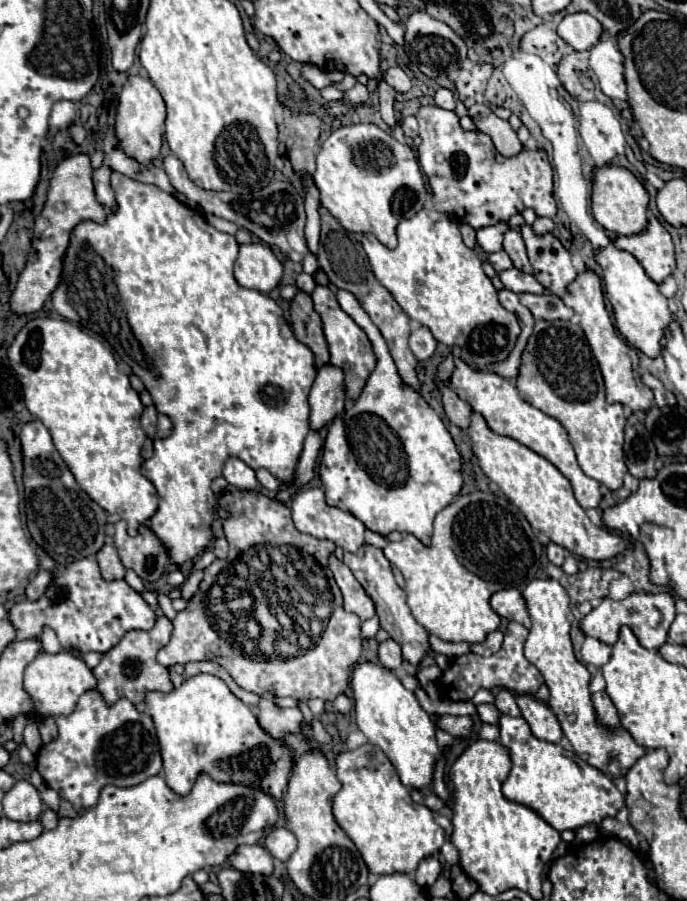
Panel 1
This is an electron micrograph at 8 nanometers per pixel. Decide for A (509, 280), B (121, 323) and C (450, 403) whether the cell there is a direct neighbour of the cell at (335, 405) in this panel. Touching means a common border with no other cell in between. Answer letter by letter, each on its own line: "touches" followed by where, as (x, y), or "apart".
A: apart
B: touches (307, 400)
C: apart

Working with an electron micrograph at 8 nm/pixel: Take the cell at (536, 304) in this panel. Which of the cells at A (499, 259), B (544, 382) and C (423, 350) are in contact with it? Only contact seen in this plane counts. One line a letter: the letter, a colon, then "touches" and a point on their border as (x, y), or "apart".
A: apart
B: touches (554, 319)
C: apart

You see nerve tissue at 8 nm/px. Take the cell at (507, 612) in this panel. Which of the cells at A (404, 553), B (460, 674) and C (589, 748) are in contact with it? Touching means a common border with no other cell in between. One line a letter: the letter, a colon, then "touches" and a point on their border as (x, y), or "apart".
A: touches (496, 591)
B: touches (519, 623)
C: touches (526, 609)

